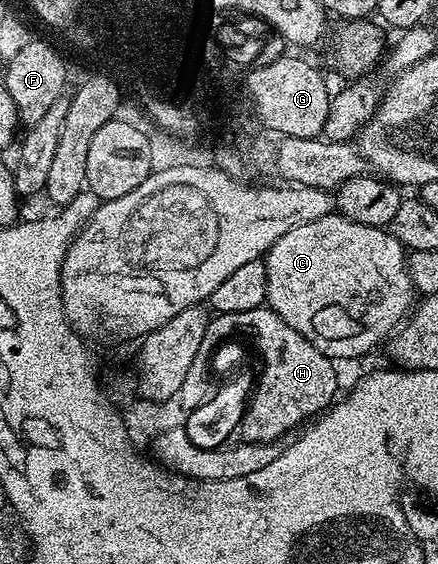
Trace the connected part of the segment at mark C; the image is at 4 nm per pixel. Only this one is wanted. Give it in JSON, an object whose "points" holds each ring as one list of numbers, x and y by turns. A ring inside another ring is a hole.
{"points":[[341,212,328,214,319,220,311,220,311,224,299,224,295,228,291,228,291,232,283,232,283,236,279,236,279,240,275,240,275,244,269,249,269,253,265,255,263,261,267,268,267,296,265,301,269,309,274,310,283,320,287,320,287,324,291,324,291,328,295,328,295,332,299,332,299,336,303,336,303,340,315,344,315,348,319,348,319,352,323,352,323,356,334,360,361,358,364,354,371,353,385,337,386,341,408,319,415,306,415,298,413,302,415,289,409,275,405,246,399,244,399,240,395,240,395,236,389,233,388,229,356,223,355,220,345,217]]}

